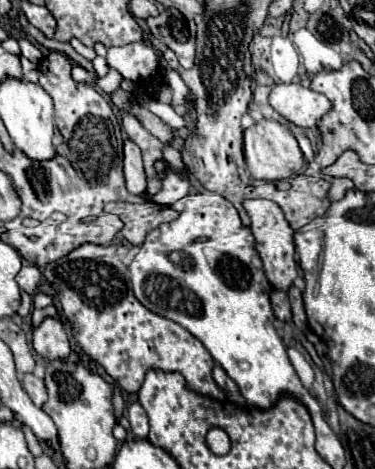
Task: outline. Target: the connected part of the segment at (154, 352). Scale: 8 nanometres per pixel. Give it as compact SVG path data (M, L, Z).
M84 243L66 257L46 265L44 275L54 285L82 351L98 361L128 393L136 393L146 371L156 367L164 371L180 371L190 389L206 397L216 401L228 399L228 393L212 379L214 359L208 349L182 325L148 311L134 297L130 273L122 261L126 253L128 249L124 245Z

